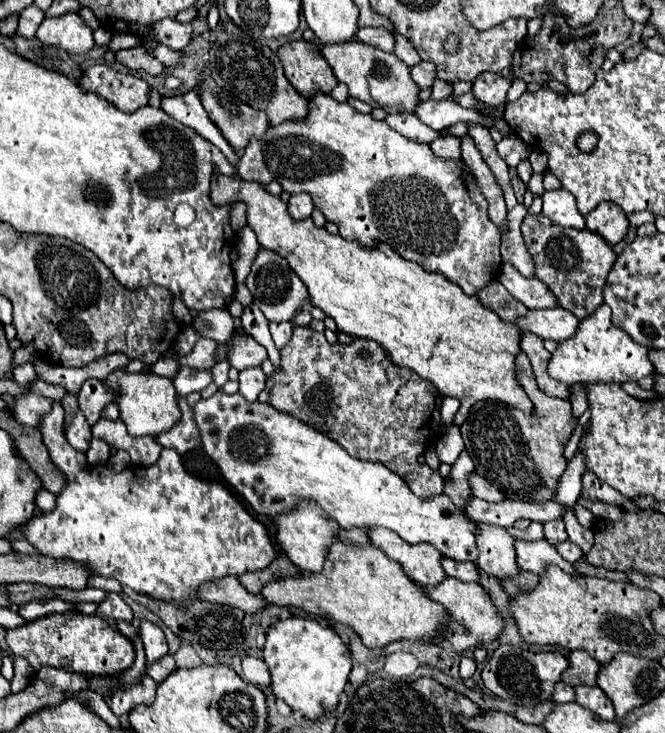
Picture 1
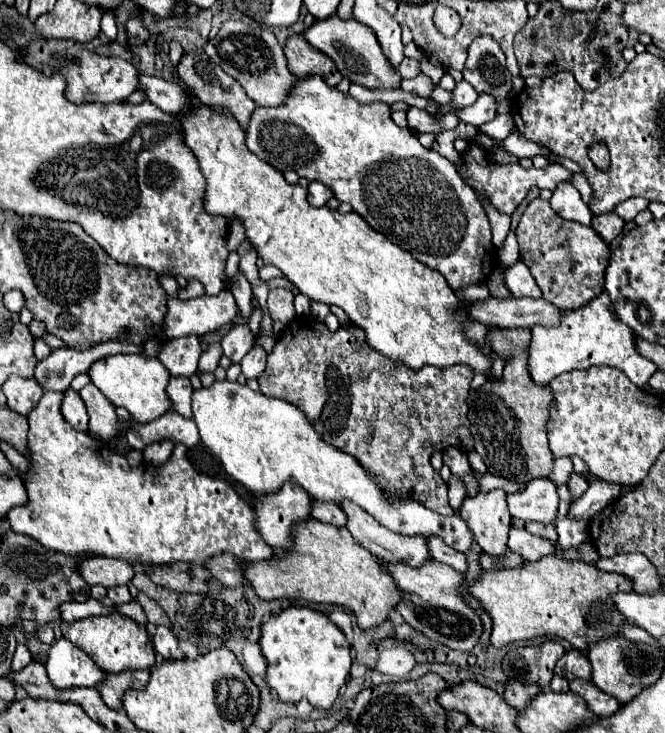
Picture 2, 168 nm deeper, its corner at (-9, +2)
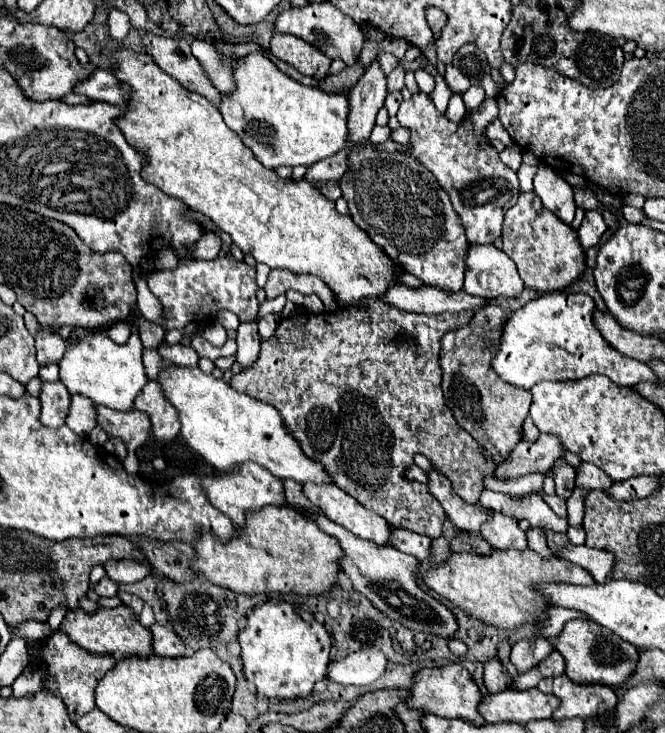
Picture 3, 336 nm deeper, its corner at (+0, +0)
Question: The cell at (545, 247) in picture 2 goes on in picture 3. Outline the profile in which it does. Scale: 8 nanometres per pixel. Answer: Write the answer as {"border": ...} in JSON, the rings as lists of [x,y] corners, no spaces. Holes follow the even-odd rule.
{"border":[[[533,192],[519,194],[517,204],[505,214],[503,252],[517,264],[525,286],[539,294],[565,290],[587,270],[585,250],[577,238],[577,230],[563,224],[553,212],[547,212]]]}

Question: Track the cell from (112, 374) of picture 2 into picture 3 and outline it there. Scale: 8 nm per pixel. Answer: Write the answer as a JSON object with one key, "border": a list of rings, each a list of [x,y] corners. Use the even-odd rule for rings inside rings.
{"border":[[[133,324],[133,334],[125,346],[117,346],[103,334],[93,334],[67,346],[65,356],[59,362],[59,376],[71,394],[83,394],[95,404],[109,406],[119,412],[131,412],[135,398],[149,382],[141,356],[143,344],[139,338],[139,326]]]}

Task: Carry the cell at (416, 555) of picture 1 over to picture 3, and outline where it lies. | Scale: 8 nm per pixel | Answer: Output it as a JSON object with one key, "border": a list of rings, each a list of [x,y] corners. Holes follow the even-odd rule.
{"border":[[[303,484],[303,490],[329,520],[347,528],[357,538],[369,540],[379,548],[391,546],[393,528],[379,514],[363,508],[335,484]]]}

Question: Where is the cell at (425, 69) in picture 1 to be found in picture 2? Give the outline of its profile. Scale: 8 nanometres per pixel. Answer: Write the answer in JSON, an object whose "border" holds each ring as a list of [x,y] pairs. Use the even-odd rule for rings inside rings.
{"border":[[[404,58],[398,66],[398,72],[402,78],[416,78],[420,74],[420,64],[414,58]]]}

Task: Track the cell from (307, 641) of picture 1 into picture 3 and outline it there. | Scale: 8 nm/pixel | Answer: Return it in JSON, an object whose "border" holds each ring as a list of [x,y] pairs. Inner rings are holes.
{"border":[[[265,602],[247,616],[249,626],[239,632],[243,672],[259,694],[269,700],[307,698],[315,682],[327,678],[331,664],[331,634],[315,618],[301,618],[289,602]]]}

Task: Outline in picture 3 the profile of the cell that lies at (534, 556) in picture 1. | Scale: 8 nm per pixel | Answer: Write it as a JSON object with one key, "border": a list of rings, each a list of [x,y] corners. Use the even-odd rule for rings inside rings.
{"border":[[[493,512],[493,518],[487,524],[483,524],[481,536],[497,550],[509,550],[509,548],[525,550],[527,548],[527,536],[517,526],[517,520],[501,512]]]}

